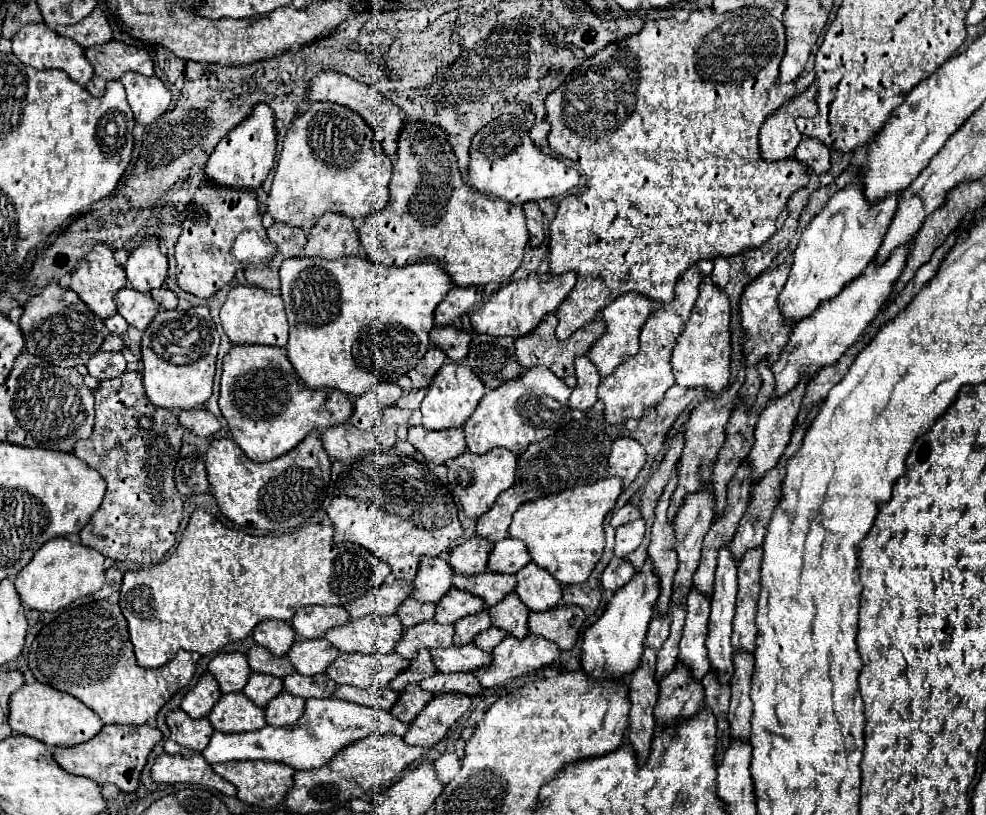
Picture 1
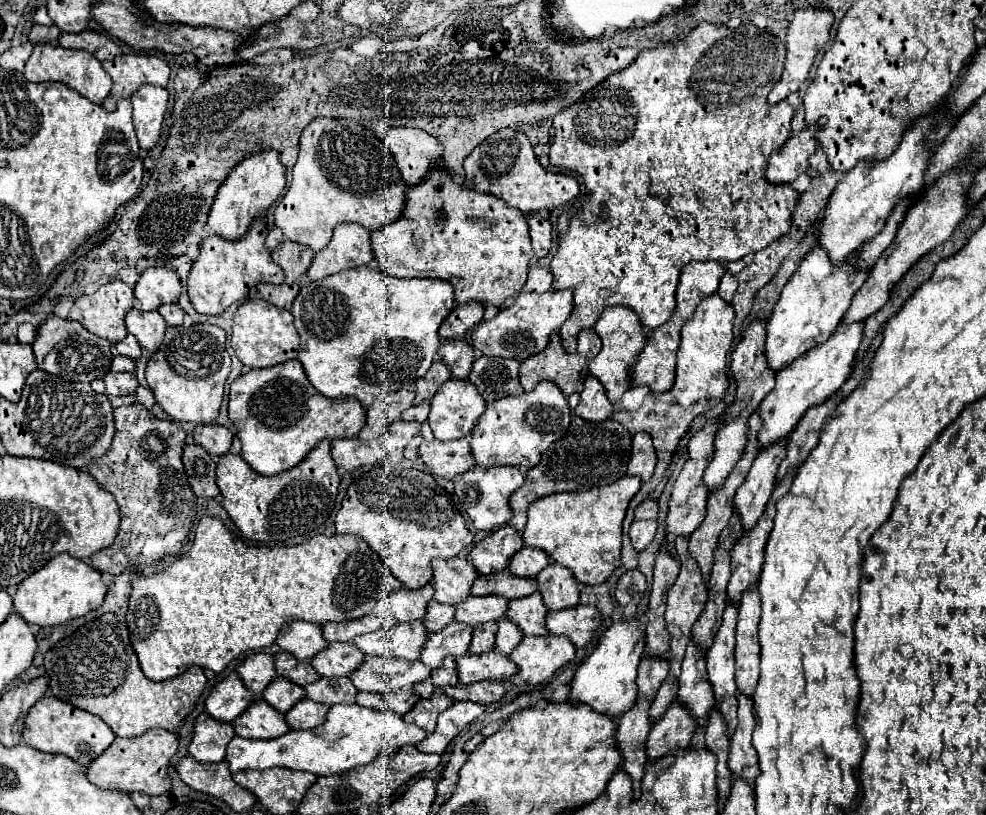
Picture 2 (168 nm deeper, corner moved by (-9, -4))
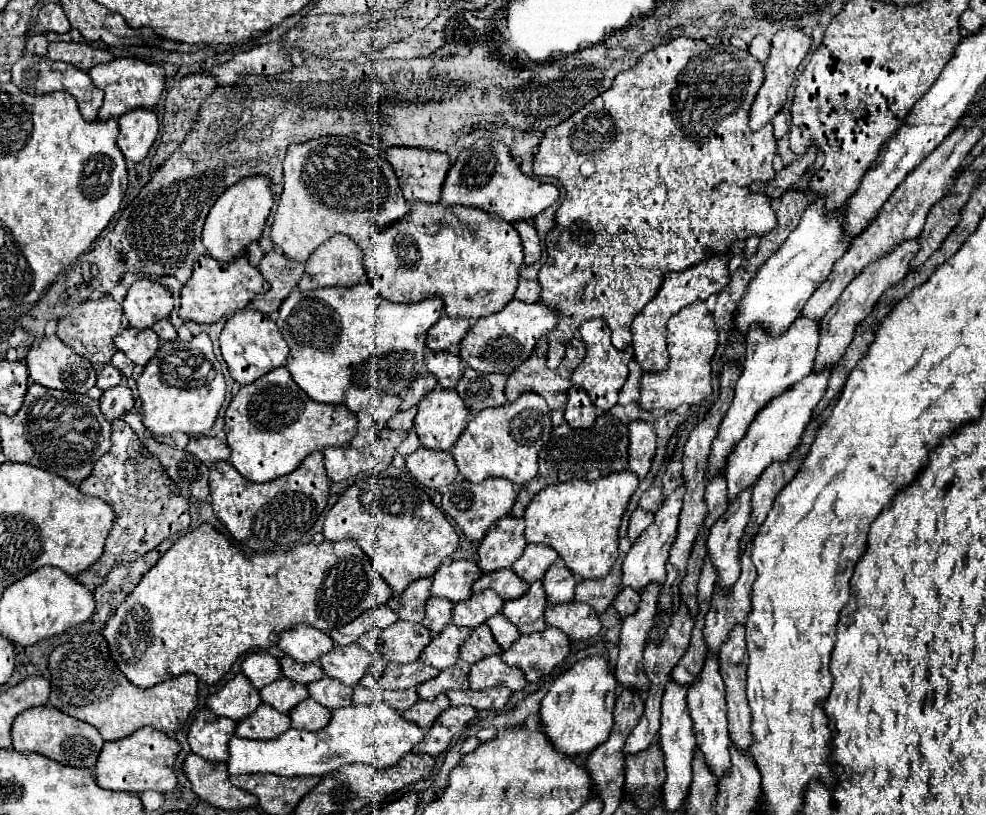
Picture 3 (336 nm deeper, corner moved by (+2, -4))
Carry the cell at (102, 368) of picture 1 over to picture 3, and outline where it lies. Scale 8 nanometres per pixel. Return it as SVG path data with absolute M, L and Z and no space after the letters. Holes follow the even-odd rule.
M118 384L114 388L108 388L102 392L100 396L100 408L104 412L104 416L108 420L114 420L114 418L120 418L122 414L126 414L130 408L134 406L134 398L132 398L132 392L128 386L124 384Z

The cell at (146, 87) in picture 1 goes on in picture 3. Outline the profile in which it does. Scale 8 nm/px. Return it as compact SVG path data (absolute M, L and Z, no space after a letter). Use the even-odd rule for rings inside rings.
M136 108L126 112L118 118L120 134L118 134L118 148L122 150L126 160L140 162L148 156L148 150L158 134L156 114L150 108Z

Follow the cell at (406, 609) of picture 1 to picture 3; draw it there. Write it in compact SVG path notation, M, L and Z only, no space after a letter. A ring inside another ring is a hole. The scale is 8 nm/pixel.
M430 598L426 602L426 616L422 624L432 632L432 636L440 634L442 628L450 622L452 618L452 602L450 600L440 600L440 598Z

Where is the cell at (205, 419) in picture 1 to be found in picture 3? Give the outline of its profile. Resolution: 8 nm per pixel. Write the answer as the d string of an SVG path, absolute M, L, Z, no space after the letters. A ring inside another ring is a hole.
M192 436L186 450L190 454L198 456L206 466L210 466L218 460L228 460L230 458L228 444L218 436Z

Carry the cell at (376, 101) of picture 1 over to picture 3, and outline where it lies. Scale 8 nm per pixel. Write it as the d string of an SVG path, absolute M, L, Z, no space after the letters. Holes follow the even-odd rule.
M390 146L386 150L386 160L390 162L392 170L398 176L400 190L408 202L412 200L424 200L424 202L438 202L442 184L446 178L446 172L450 168L448 154L426 150L426 148L406 148L406 146Z

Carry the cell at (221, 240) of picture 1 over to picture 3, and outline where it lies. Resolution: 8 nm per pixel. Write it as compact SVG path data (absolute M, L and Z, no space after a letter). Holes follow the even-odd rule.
M248 252L236 256L236 260L230 262L218 262L210 256L198 256L190 280L182 286L182 300L178 314L184 320L210 324L220 320L222 316L230 316L242 310L256 294L264 294L266 290L268 290L268 282L260 274L260 270L250 264Z

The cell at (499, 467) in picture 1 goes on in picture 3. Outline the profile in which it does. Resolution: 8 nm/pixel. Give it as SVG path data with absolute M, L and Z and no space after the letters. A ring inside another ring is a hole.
M458 476L450 486L446 486L442 490L444 514L448 518L452 518L458 524L458 528L466 534L466 538L472 542L482 540L486 530L492 526L492 522L496 522L498 518L502 518L510 512L514 500L516 500L514 484L510 480L504 480L504 478L488 478L480 484L474 484L474 482L468 482L468 480Z

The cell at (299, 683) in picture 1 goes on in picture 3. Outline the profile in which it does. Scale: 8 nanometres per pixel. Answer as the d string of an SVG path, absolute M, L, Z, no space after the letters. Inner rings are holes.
M324 676L316 682L310 682L306 688L308 688L308 694L312 700L320 702L322 706L326 706L330 710L340 708L340 706L348 706L352 702L352 688L344 686L338 680L332 680L328 676Z

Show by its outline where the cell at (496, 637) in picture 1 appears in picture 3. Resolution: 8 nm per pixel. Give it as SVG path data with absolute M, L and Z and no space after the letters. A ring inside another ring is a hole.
M496 614L496 616L488 618L488 620L486 620L486 624L490 626L492 636L496 638L496 642L500 644L500 648L502 648L502 650L510 648L510 646L512 646L512 642L516 642L516 640L518 640L518 636L520 636L520 632L516 630L516 626L514 626L510 620L506 620L502 614Z

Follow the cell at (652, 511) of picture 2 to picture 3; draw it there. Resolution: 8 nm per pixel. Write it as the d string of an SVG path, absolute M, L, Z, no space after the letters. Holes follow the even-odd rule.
M650 486L650 488L648 488L648 490L642 494L642 498L640 498L638 506L640 506L642 510L656 512L656 508L660 508L662 500L664 500L664 496L662 496L660 488L658 488L658 486Z

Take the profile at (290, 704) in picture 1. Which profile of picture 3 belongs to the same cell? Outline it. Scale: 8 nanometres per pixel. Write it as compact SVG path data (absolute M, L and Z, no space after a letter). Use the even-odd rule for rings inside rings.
M306 698L298 706L294 706L288 716L292 720L292 728L300 730L320 730L330 722L328 708L314 702L312 698Z

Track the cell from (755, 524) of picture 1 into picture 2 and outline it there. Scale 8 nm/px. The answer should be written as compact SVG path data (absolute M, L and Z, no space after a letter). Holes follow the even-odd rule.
M779 494L771 496L767 502L765 514L759 518L757 526L741 536L731 552L731 580L727 586L729 600L739 606L741 594L759 580L761 568L763 568L763 550L769 538L769 532L773 528L775 518L775 502L779 500Z

